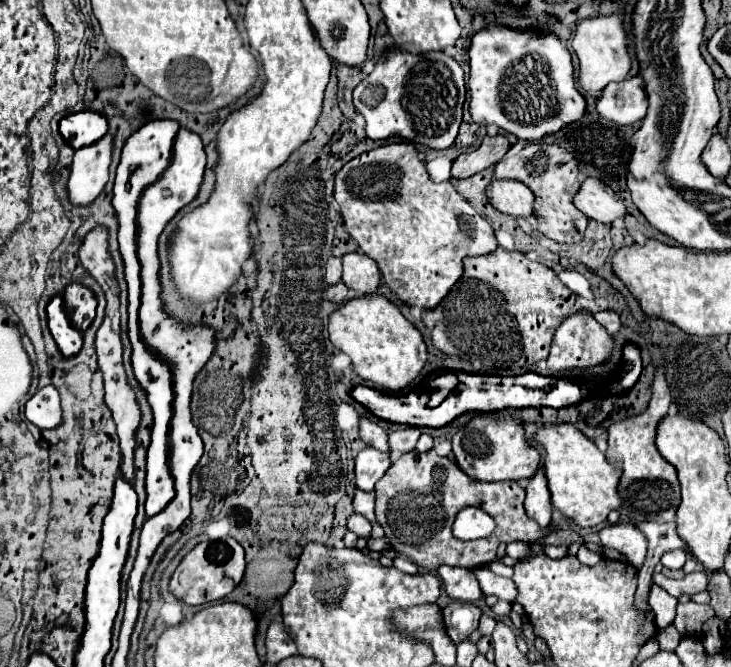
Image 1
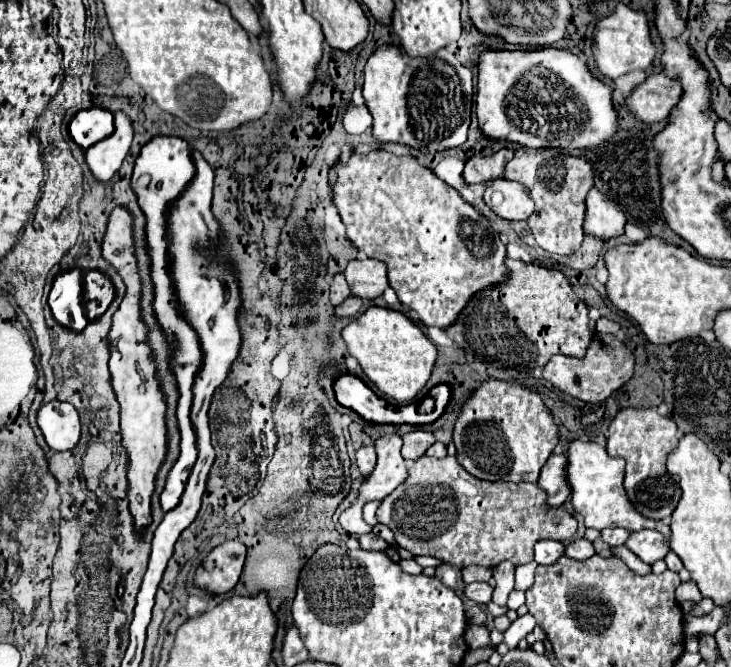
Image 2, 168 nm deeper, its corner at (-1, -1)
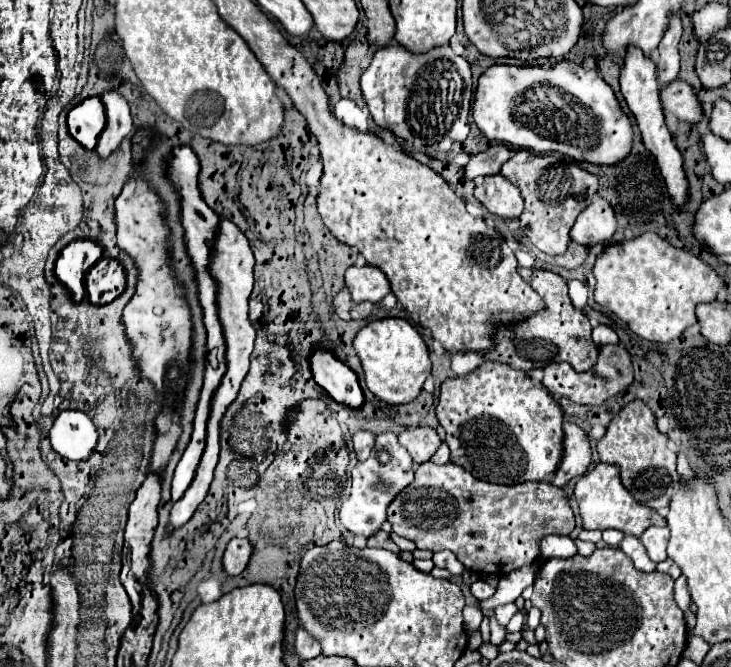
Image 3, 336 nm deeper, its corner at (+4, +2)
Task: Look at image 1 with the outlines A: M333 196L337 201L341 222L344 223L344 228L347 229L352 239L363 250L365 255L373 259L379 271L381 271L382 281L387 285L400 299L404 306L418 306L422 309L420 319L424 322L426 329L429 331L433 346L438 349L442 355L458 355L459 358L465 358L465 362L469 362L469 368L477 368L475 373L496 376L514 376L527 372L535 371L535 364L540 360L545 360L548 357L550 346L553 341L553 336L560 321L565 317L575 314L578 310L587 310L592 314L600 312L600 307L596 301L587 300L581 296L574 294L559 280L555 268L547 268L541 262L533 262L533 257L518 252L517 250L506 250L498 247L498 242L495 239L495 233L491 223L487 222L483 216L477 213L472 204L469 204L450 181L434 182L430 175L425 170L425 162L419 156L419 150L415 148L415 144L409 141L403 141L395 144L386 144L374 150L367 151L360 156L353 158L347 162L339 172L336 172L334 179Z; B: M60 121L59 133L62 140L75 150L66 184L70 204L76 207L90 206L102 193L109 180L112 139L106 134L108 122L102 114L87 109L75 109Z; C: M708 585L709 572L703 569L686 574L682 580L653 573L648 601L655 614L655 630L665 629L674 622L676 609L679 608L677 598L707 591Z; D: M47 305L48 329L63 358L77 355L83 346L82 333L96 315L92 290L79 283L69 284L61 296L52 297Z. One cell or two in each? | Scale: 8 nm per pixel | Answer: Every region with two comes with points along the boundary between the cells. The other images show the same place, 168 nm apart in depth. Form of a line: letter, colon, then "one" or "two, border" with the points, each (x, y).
A: two, border (498, 247), (488, 253), (465, 256), (461, 261), (461, 276), (435, 305), (422, 309)
B: two, border (106, 134), (92, 144), (78, 147), (75, 150)
C: two, border (652, 583), (661, 585), (676, 598)
D: two, border (62, 295), (63, 310), (71, 324), (81, 333)

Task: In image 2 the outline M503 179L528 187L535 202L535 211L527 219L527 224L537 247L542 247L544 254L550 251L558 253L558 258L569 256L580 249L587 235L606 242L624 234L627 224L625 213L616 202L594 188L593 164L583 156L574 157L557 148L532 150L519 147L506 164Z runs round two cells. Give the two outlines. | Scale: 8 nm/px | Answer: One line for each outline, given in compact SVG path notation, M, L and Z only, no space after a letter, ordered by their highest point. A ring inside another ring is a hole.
M519 147L512 160L506 164L503 179L517 181L528 187L535 202L535 211L527 219L527 224L536 239L537 247L542 247L544 254L550 251L558 253L557 257L560 258L580 249L585 237L583 224L586 198L595 184L591 161L583 156L574 157L557 148L532 150Z
M592 188L586 198L586 211L583 224L585 236L608 241L624 234L626 216L616 202L607 195Z

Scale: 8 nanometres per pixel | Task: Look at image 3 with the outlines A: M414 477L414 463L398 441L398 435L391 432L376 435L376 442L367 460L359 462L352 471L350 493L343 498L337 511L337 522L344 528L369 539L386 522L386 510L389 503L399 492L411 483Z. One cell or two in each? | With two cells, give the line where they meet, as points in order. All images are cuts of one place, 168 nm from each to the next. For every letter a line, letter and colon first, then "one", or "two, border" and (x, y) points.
A: one

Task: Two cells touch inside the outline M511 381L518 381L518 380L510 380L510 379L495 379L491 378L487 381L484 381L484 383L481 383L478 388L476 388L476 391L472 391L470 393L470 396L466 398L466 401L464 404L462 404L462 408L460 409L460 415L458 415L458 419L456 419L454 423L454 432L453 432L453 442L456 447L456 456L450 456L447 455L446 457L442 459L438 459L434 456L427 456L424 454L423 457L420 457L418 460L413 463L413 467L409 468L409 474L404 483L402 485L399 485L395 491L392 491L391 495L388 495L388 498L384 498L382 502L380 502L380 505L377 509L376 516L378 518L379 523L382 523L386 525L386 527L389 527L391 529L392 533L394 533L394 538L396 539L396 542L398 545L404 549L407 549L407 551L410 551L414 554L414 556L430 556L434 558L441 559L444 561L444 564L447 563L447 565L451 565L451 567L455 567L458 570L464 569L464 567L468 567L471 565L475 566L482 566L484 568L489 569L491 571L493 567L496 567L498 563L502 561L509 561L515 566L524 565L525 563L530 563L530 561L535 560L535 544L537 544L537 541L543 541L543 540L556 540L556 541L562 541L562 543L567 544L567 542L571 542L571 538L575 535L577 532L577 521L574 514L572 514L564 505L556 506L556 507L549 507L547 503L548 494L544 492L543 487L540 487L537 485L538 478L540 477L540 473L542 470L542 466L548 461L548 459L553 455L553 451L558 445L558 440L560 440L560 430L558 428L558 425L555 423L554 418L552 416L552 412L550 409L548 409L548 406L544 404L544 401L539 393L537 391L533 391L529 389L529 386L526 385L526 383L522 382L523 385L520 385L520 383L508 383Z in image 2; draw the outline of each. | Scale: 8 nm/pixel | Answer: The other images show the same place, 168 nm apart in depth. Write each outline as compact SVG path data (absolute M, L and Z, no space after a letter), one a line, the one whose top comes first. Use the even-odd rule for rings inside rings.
M491 378L466 398L453 426L455 459L483 481L537 483L542 466L558 445L560 430L541 395L524 382L511 381L518 380Z
M424 454L409 468L406 481L380 502L376 516L391 529L398 545L414 556L438 558L458 570L475 565L491 571L502 561L520 566L535 560L537 541L571 542L577 532L576 517L564 505L549 507L547 499L548 494L537 483L483 481L470 475L453 456L438 459Z

